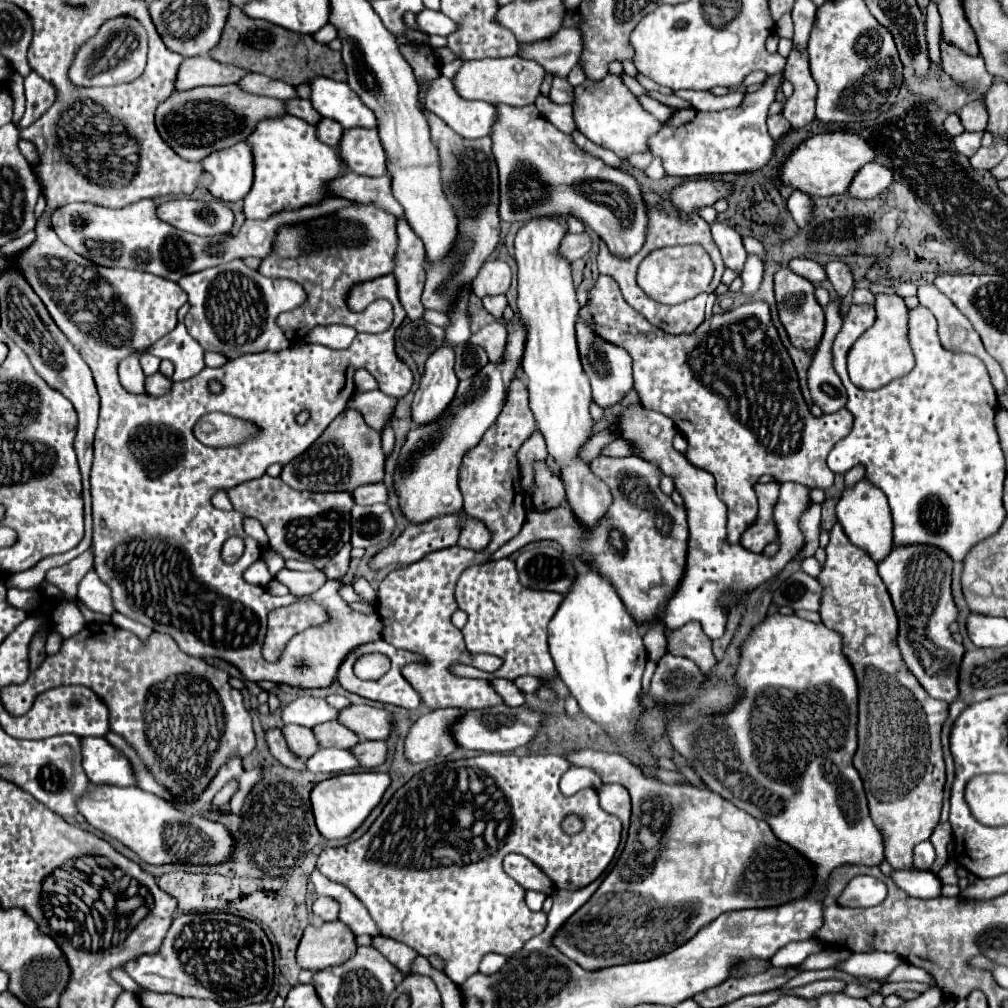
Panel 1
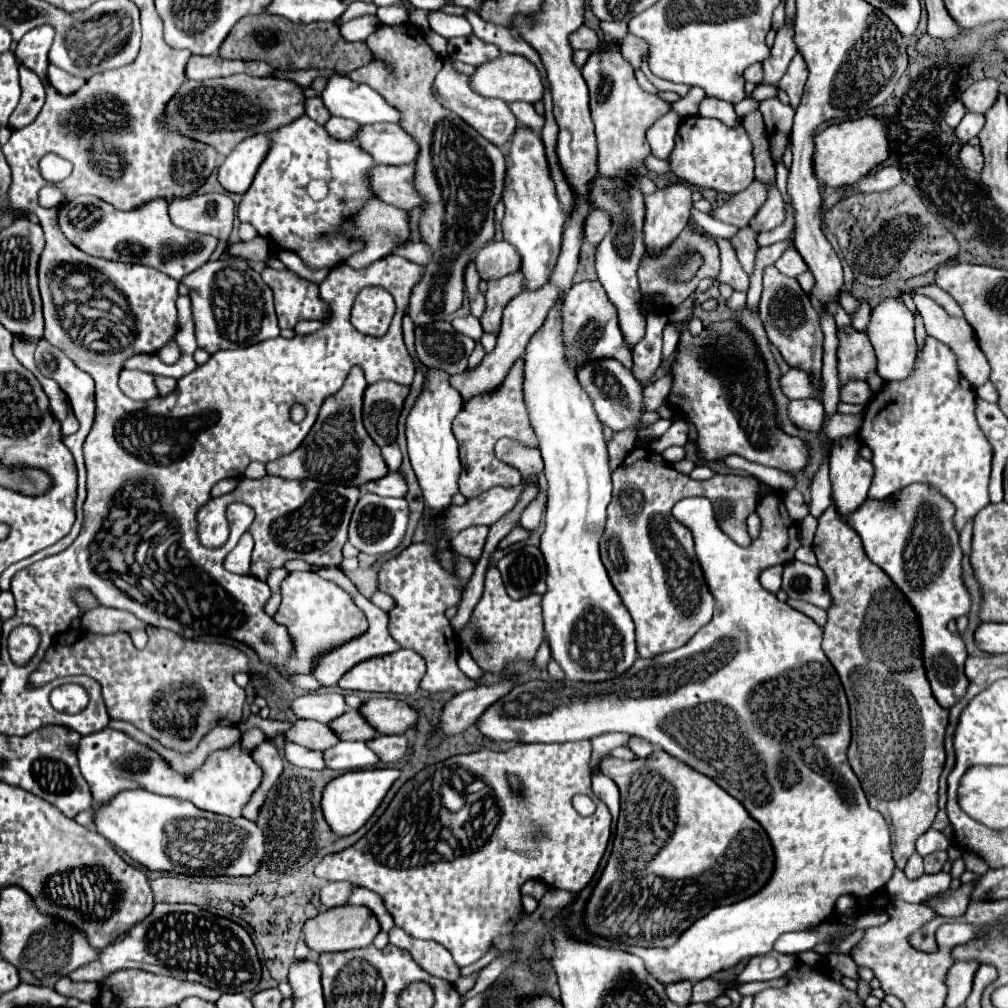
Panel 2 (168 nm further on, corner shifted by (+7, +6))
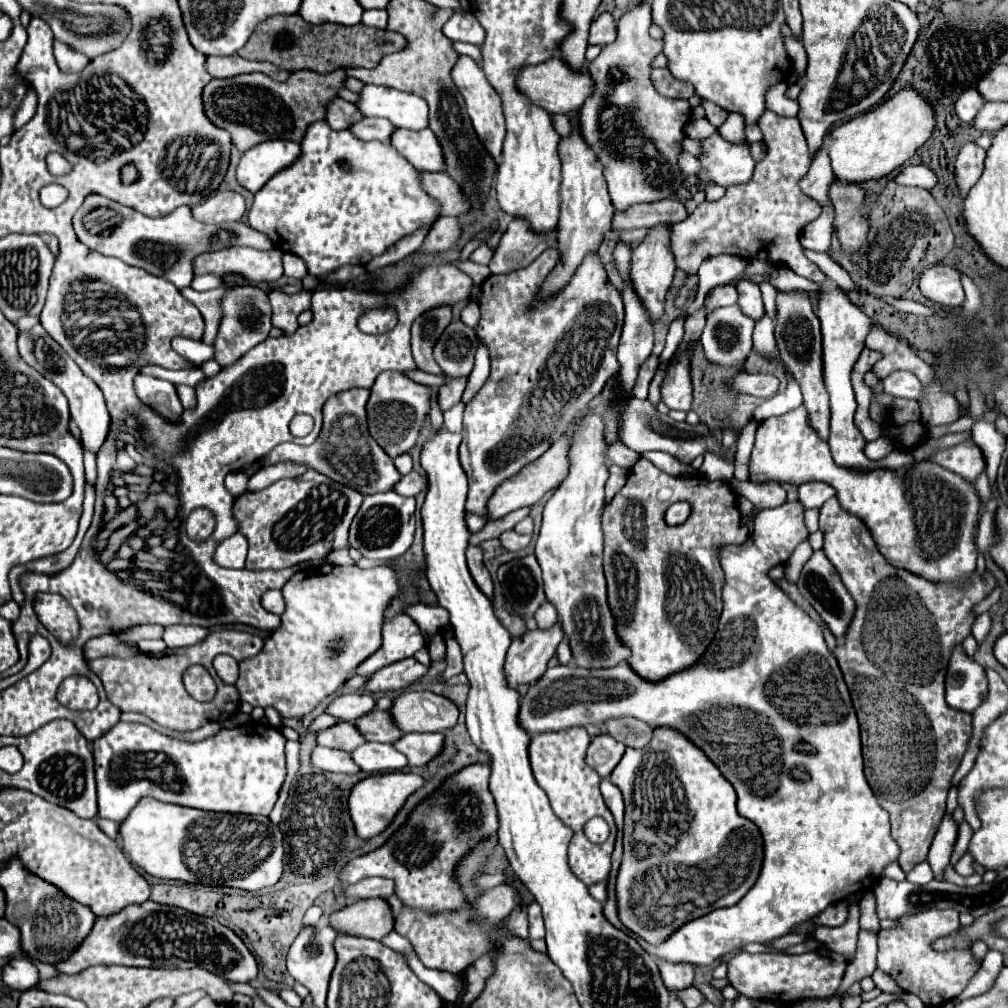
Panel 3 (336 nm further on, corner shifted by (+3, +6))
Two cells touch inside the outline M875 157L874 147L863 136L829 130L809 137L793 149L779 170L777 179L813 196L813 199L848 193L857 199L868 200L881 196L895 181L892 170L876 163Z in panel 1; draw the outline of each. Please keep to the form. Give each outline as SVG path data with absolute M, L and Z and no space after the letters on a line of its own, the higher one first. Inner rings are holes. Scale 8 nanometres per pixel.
M829 130L809 137L790 153L779 170L777 179L784 185L809 196L828 197L847 193L852 179L865 164L875 161L875 149L863 136L845 131Z
M876 161L860 169L852 179L847 193L857 199L868 200L881 196L895 181L892 170L881 166Z

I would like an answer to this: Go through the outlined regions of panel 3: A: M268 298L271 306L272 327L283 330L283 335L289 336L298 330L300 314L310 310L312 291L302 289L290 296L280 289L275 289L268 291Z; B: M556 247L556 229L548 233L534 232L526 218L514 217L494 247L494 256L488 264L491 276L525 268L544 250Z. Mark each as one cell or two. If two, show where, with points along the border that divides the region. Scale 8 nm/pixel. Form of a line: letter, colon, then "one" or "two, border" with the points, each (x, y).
A: one
B: one

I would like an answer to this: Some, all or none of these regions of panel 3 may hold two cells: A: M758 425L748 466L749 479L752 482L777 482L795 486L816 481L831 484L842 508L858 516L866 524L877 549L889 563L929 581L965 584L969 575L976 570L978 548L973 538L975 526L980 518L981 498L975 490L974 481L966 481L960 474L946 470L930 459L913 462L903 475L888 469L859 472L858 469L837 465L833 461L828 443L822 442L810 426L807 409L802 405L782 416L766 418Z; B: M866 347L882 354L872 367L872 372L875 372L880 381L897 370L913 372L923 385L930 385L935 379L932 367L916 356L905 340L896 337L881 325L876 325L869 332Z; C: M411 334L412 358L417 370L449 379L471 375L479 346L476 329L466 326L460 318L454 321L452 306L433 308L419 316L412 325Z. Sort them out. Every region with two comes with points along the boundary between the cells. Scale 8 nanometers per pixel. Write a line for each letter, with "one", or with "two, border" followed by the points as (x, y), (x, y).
A: one
B: one
C: two, border (452, 319), (437, 338), (432, 349), (434, 360), (446, 375)

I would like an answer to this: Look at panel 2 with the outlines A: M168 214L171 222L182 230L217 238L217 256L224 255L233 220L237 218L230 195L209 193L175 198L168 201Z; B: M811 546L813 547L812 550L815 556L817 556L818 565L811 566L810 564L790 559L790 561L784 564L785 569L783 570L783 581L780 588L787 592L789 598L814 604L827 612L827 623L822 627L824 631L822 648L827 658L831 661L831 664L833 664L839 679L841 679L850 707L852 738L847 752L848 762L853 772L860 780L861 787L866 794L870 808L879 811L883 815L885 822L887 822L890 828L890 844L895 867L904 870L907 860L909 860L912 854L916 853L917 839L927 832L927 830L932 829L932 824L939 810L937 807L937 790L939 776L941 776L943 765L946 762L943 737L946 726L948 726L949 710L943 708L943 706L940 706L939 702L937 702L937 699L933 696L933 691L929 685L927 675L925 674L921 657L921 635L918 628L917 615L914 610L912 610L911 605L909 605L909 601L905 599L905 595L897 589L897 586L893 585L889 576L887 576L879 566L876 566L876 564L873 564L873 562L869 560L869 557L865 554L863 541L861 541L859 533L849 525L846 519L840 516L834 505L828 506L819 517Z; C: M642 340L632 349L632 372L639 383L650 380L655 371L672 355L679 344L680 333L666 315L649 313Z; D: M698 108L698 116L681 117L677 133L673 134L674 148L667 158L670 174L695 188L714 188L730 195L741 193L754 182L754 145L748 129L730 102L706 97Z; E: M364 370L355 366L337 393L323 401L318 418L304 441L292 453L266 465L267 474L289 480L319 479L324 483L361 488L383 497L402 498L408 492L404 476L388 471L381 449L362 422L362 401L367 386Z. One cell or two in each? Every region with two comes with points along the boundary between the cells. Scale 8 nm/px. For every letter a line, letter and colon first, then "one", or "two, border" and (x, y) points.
A: one
B: two, border (818, 564), (831, 599), (831, 604), (826, 610)
C: two, border (668, 321), (660, 332), (660, 354), (663, 361)
D: two, border (698, 116), (713, 116), (728, 125), (734, 125), (739, 119)
E: two, border (388, 472), (382, 477), (367, 481), (360, 487)

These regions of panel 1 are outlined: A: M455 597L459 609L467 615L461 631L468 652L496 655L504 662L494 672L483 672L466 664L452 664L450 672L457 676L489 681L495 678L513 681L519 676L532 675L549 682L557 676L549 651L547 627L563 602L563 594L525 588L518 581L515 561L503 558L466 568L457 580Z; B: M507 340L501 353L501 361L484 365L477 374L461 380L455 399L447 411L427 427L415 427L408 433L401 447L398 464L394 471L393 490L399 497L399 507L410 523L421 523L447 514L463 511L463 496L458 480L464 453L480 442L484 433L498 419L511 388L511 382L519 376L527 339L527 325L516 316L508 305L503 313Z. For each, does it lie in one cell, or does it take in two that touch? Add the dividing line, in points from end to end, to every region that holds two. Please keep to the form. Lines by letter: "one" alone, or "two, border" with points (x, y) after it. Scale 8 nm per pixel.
A: one
B: one

